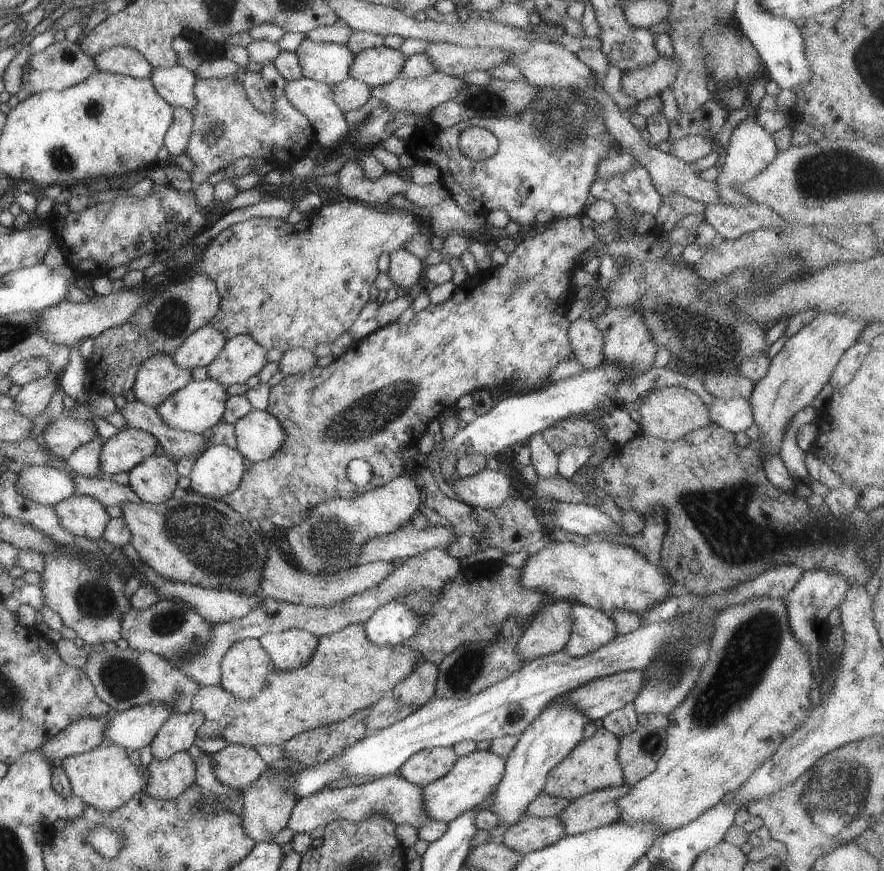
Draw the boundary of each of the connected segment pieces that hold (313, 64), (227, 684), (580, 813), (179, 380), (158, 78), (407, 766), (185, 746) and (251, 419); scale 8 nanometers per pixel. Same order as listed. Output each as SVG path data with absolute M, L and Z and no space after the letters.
M306 36L295 53L307 79L334 86L351 76L354 54L346 44L317 43Z
M259 639L236 641L222 655L220 668L222 688L241 698L243 703L263 689L267 676L275 670Z
M628 783L595 790L574 799L558 816L566 835L583 833L616 823L621 813L617 800L631 791Z
M156 353L140 364L133 391L135 398L156 408L192 379L192 370L180 368L172 356Z
M176 65L152 69L149 78L156 92L174 108L187 108L190 112L197 105L194 85L198 78L186 67Z
M452 747L425 748L399 768L401 777L424 788L448 774L459 756Z
M201 712L174 713L160 727L150 744L153 758L162 760L178 751L188 751L197 740L197 730L204 722Z
M252 409L235 422L238 451L249 464L269 459L284 444L287 432L266 410Z

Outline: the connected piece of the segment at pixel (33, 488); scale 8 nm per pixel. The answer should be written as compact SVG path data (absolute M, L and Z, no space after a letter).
M26 465L18 473L19 492L32 502L53 507L75 494L74 479L69 472L48 466Z

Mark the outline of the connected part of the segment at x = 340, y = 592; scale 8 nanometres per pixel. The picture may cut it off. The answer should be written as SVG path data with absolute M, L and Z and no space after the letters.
M269 545L268 558L261 574L258 594L262 597L270 597L305 607L329 607L347 599L348 596L360 594L376 586L394 570L394 567L393 563L374 561L363 565L352 565L347 569L326 573L325 575L322 573L312 574L308 571L302 571L300 568L290 567L290 564L282 559L280 550L276 546Z

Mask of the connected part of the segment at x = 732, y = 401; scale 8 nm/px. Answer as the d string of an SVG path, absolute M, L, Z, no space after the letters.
M715 398L707 407L712 422L716 422L732 434L746 430L753 423L751 406L745 398Z

